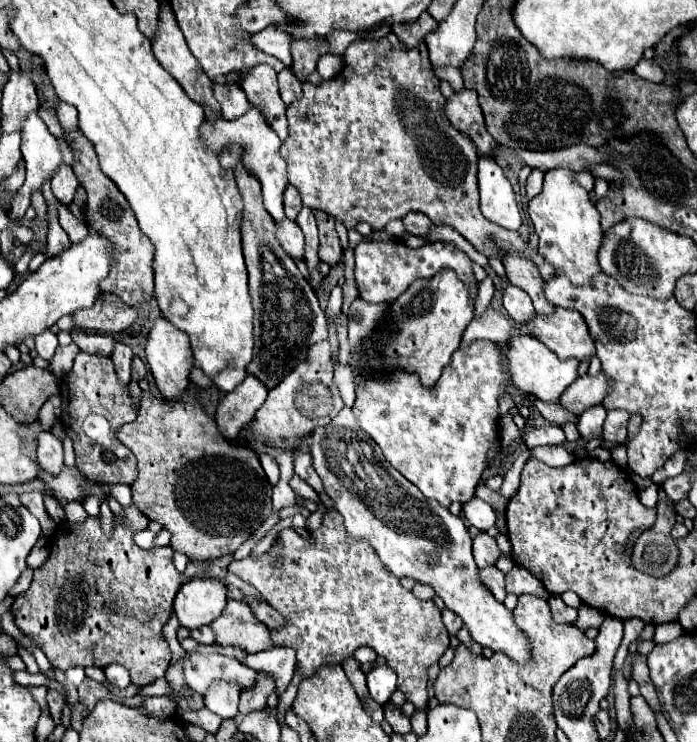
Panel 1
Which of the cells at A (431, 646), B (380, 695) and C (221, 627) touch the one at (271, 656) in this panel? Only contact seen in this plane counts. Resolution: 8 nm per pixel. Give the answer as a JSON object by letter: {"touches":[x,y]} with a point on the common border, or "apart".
{"A":{"touches":[293,650]},"B":"apart","C":{"touches":[260,651]}}

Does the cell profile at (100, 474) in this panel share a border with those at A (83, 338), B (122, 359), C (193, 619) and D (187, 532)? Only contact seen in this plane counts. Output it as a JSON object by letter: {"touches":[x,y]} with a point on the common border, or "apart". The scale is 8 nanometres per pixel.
{"A":{"touches":[94,354]},"B":{"touches":[116,374]},"C":"apart","D":{"touches":[129,447]}}

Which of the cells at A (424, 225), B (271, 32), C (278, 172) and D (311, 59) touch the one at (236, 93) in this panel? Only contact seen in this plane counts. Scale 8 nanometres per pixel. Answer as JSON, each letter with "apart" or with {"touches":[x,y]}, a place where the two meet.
{"A":"apart","B":"apart","C":{"touches":[237,117]},"D":"apart"}

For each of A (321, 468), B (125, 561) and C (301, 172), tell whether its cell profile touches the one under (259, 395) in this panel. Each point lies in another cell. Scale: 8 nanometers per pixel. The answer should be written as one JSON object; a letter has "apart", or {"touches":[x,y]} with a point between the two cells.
{"A":"apart","B":"apart","C":"apart"}

